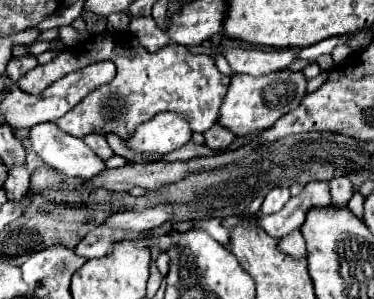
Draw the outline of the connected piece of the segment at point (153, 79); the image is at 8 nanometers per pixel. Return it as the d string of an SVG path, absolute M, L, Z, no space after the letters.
M101 32L77 46L61 50L53 62L39 64L37 68L29 70L17 84L23 92L41 94L49 84L57 82L59 76L101 60L113 62L117 66L117 76L109 84L95 88L71 112L59 118L57 126L71 136L85 138L87 134L117 134L121 140L129 140L139 124L167 110L189 118L189 124L195 132L205 132L215 124L231 82L229 76L217 70L211 56L191 54L185 46L179 46L173 40L169 40L169 44L159 52L151 54L135 36Z

